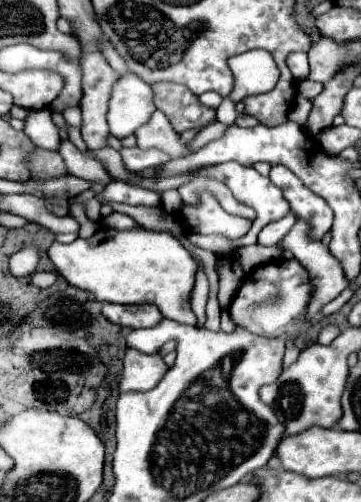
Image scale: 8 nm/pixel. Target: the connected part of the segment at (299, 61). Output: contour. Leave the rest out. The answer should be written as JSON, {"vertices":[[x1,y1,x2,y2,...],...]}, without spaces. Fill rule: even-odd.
{"vertices":[[299,51,289,53,289,55,287,55,287,67,289,67,289,71,291,71,291,75,293,75,295,81,305,79,307,73,309,73,307,55,305,55,305,53,299,53]]}

